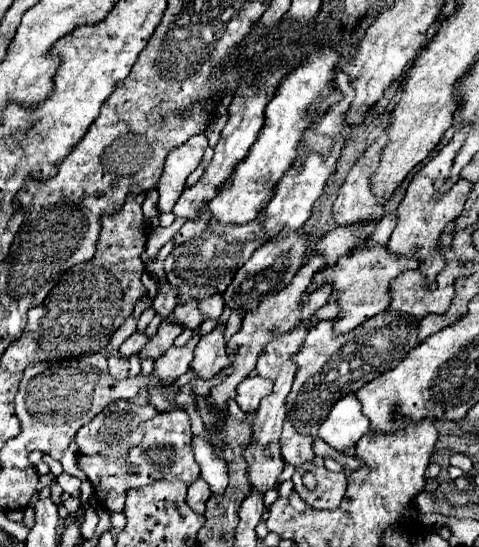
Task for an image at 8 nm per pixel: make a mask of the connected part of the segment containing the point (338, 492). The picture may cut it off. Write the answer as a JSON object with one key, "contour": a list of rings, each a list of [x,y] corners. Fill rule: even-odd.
{"contour":[[[318,468],[316,472],[316,488],[307,490],[302,478],[303,469],[297,469],[292,476],[292,482],[296,486],[296,492],[312,506],[312,508],[328,508],[334,510],[342,502],[346,494],[346,476],[342,472],[330,472],[326,468]]]}

